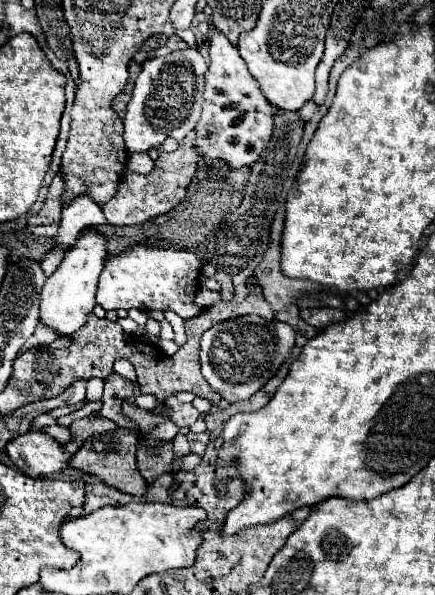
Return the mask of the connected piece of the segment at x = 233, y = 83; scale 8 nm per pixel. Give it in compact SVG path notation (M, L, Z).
M214 31L210 37L210 67L204 87L204 109L196 125L198 153L206 157L208 163L224 159L230 167L254 165L272 137L272 115L274 107L266 101L258 83L248 73L238 47L232 45L222 31Z

